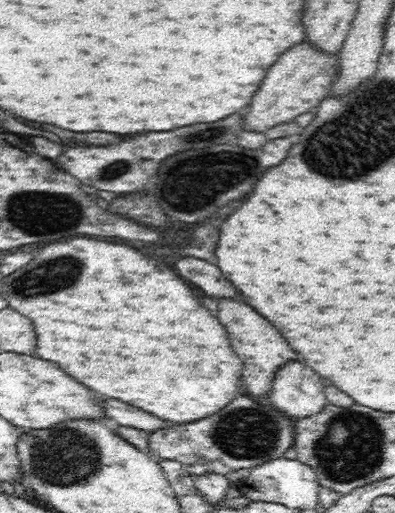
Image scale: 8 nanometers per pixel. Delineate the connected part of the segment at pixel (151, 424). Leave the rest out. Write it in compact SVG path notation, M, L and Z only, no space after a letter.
M104 399L104 415L118 421L120 425L138 427L138 429L150 433L166 425L164 419L158 419L158 417L154 417L154 415L150 415L138 407L132 407L124 401L118 401L118 399Z

